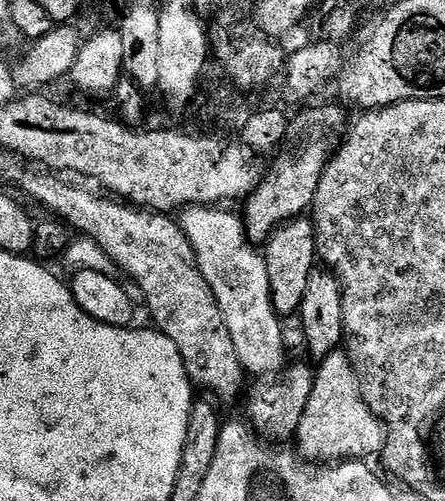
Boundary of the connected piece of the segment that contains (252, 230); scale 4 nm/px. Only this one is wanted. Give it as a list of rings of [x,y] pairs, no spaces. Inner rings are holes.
[[[339,105],[320,106],[317,110],[308,110],[300,114],[291,123],[290,130],[296,134],[296,147],[292,146],[272,167],[268,175],[257,181],[251,194],[243,199],[245,236],[252,244],[263,244],[279,226],[303,215],[311,207],[314,196],[318,192],[318,184],[324,175],[324,167],[328,164],[330,149],[328,150],[328,133],[343,127],[345,111]]]

